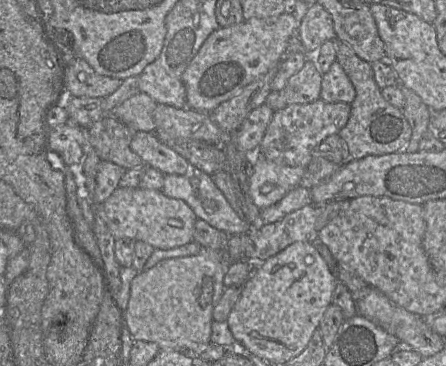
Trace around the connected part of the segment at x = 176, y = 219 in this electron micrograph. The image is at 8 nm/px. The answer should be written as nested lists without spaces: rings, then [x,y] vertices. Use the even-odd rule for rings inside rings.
[[[118,187],[101,206],[116,240],[130,238],[161,250],[184,246],[193,241],[197,220],[195,213],[185,201],[168,197],[161,190]]]

